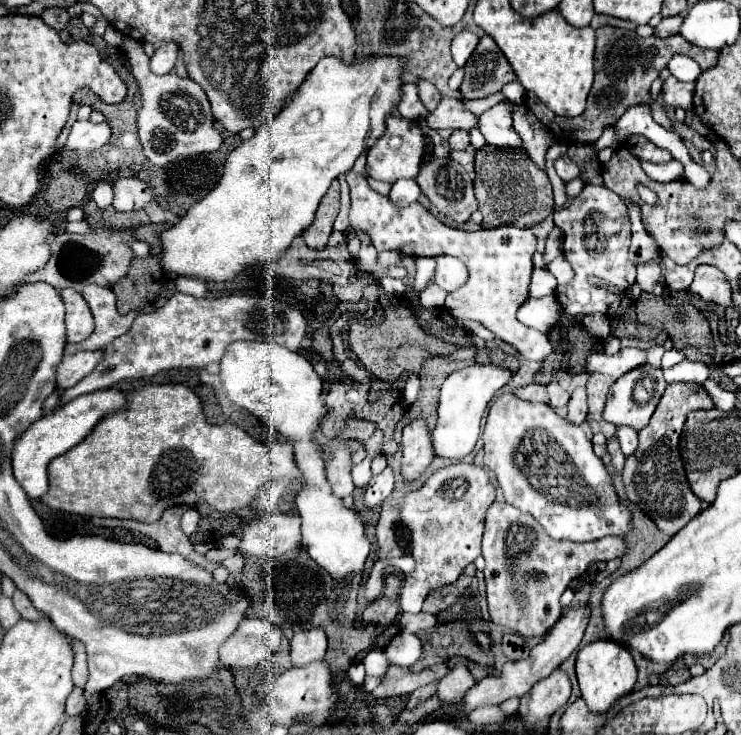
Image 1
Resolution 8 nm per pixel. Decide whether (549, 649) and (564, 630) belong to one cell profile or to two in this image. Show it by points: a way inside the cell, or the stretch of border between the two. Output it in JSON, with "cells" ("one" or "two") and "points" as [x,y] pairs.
{"cells":"one","points":[[557,640]]}

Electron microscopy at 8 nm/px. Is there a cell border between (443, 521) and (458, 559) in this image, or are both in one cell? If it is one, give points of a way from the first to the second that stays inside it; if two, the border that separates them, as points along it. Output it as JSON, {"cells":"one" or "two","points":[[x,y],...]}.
{"cells":"one","points":[[460,538]]}

